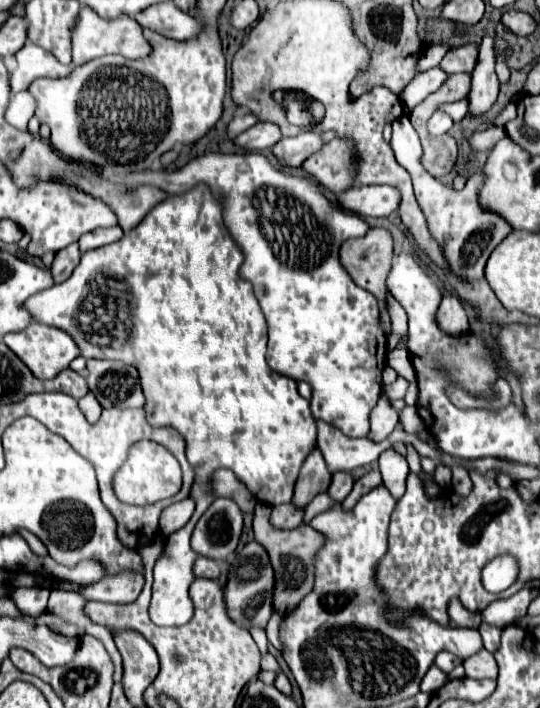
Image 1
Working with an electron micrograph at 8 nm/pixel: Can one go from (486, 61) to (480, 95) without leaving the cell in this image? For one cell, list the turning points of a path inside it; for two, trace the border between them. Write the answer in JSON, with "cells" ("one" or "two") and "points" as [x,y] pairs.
{"cells":"one","points":[[477,95]]}

